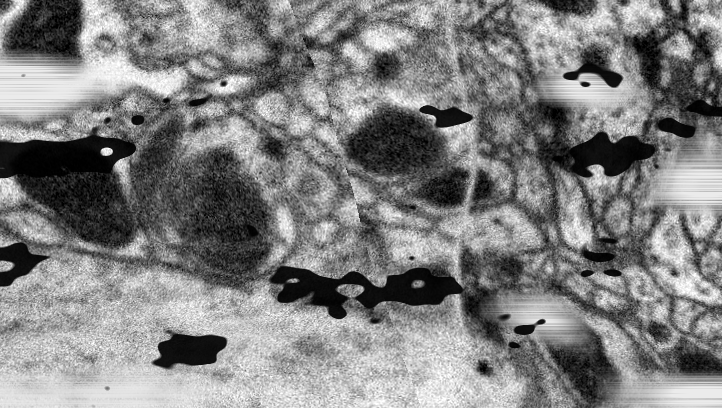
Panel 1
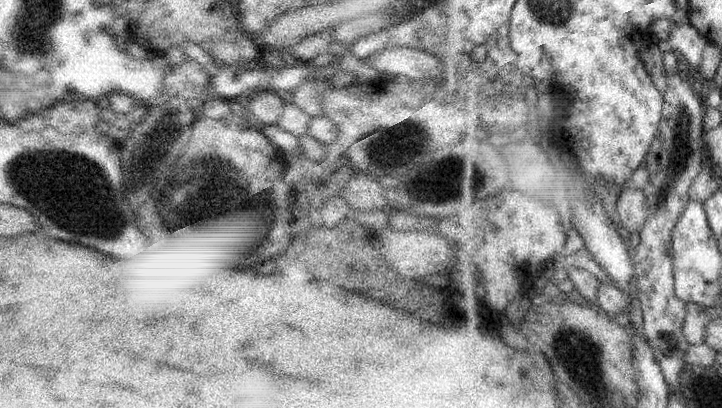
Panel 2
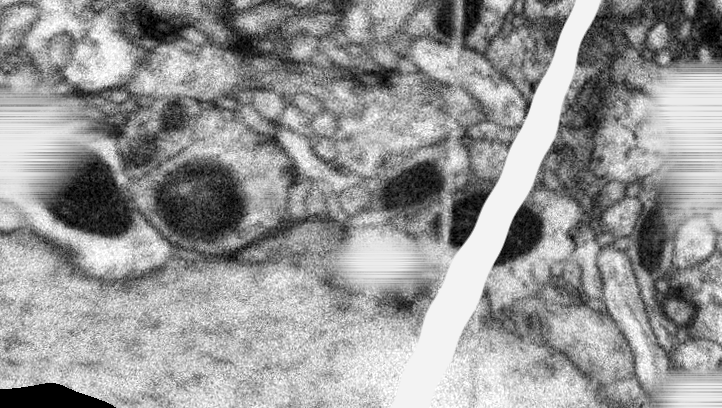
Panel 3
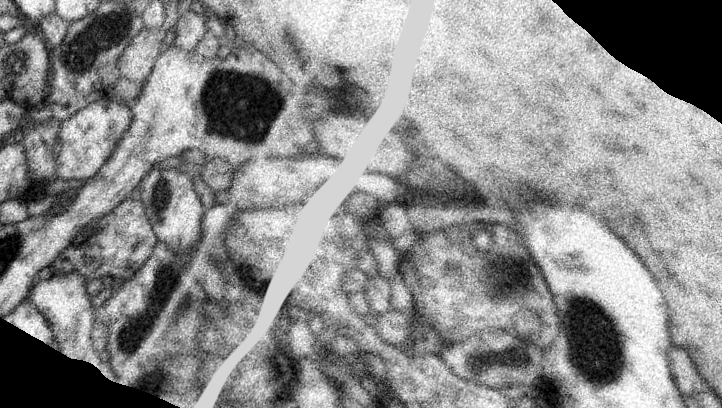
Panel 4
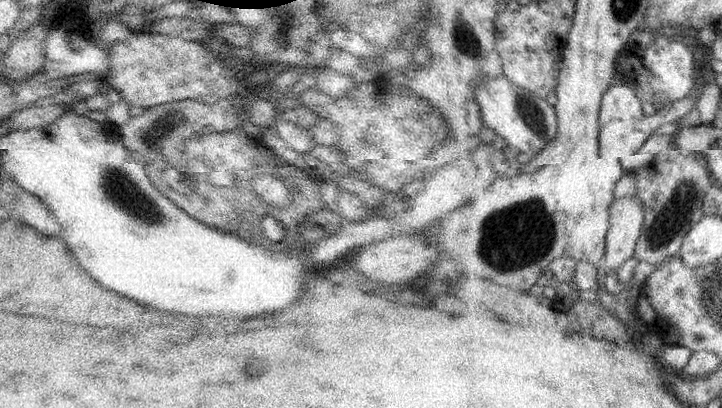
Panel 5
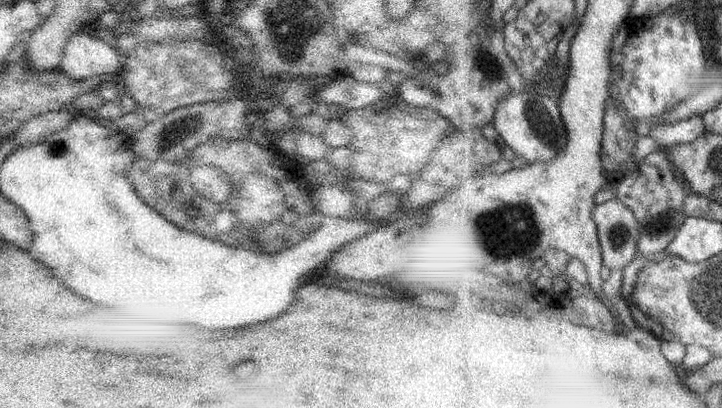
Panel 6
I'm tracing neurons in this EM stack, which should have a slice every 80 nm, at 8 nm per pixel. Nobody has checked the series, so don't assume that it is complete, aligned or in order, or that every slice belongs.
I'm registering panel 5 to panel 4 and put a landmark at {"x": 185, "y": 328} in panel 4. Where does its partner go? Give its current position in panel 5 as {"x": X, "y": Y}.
{"x": 425, "y": 0}

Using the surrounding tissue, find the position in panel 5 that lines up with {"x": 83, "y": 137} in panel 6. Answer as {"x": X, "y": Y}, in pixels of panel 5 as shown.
{"x": 71, "y": 128}

